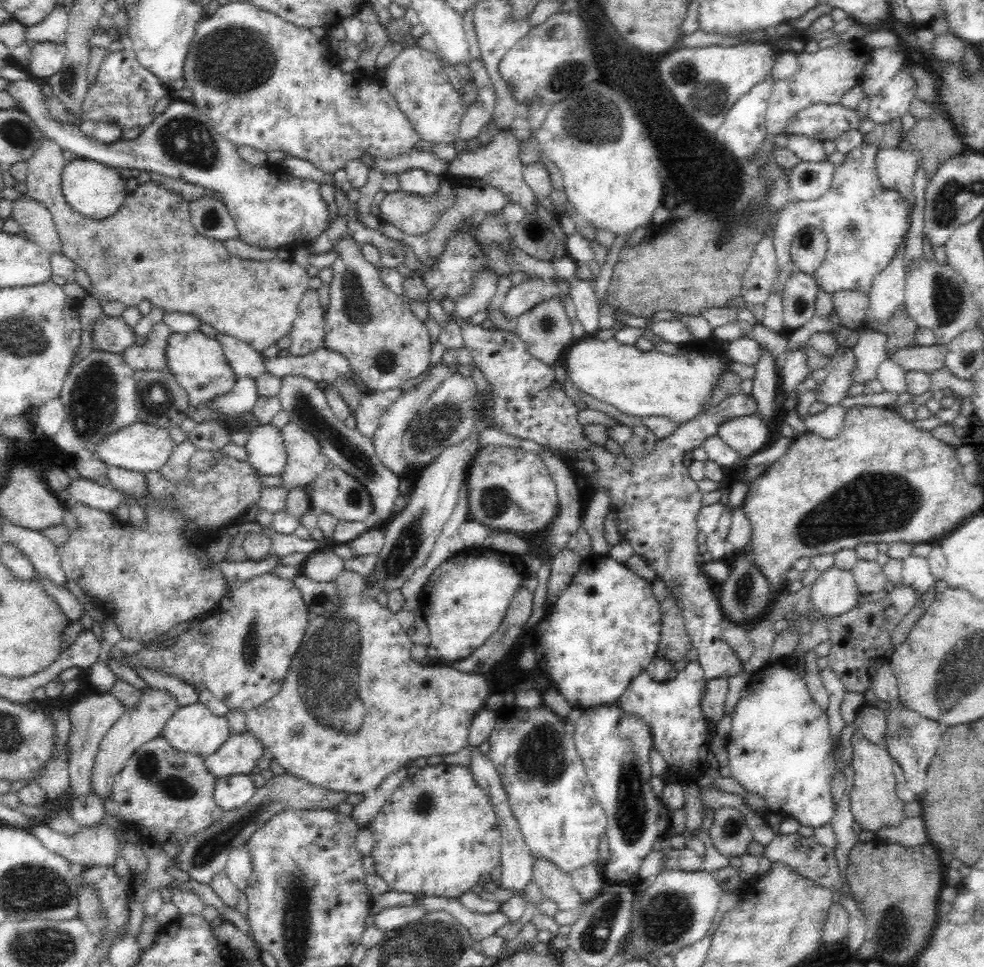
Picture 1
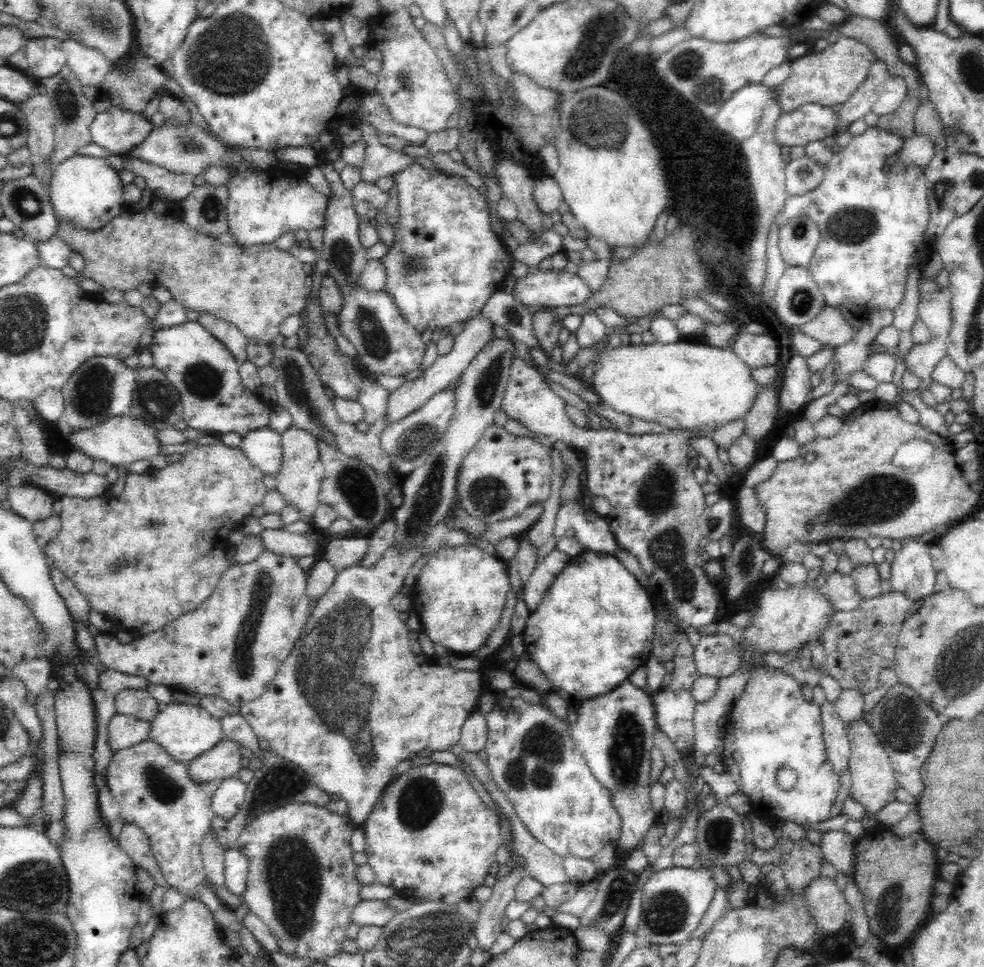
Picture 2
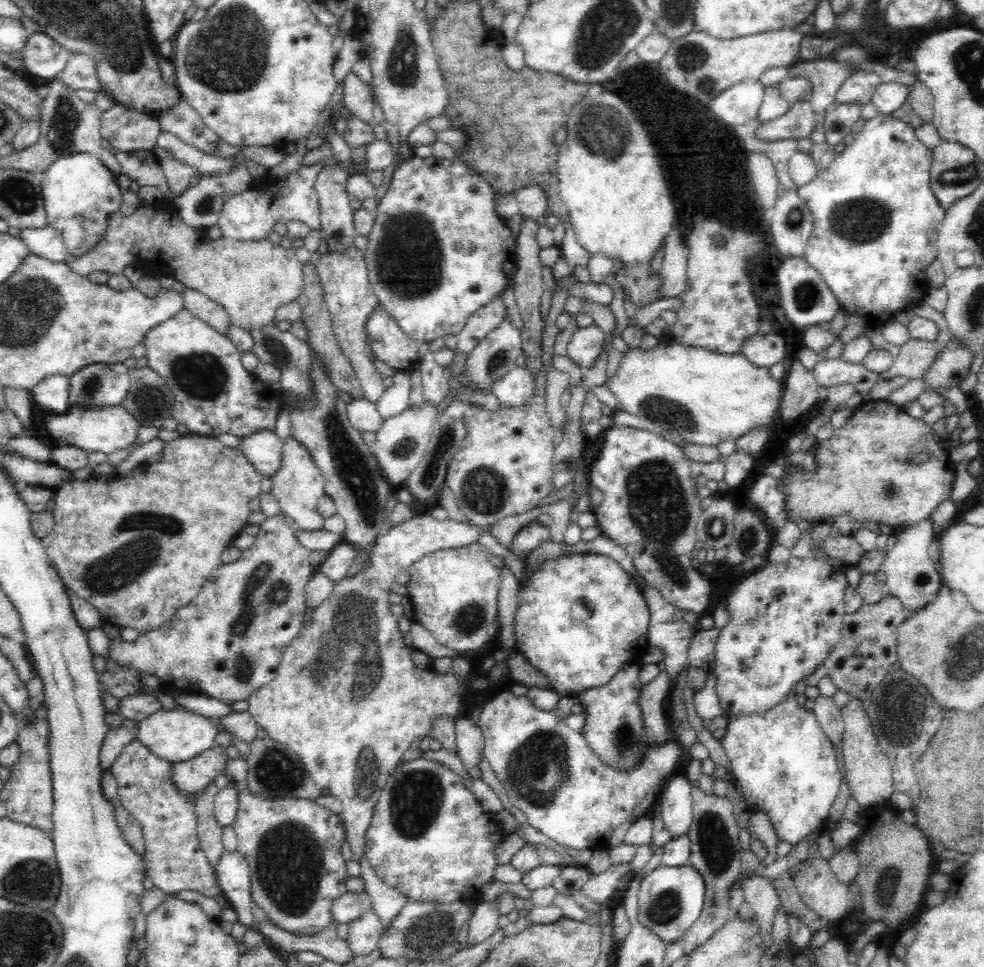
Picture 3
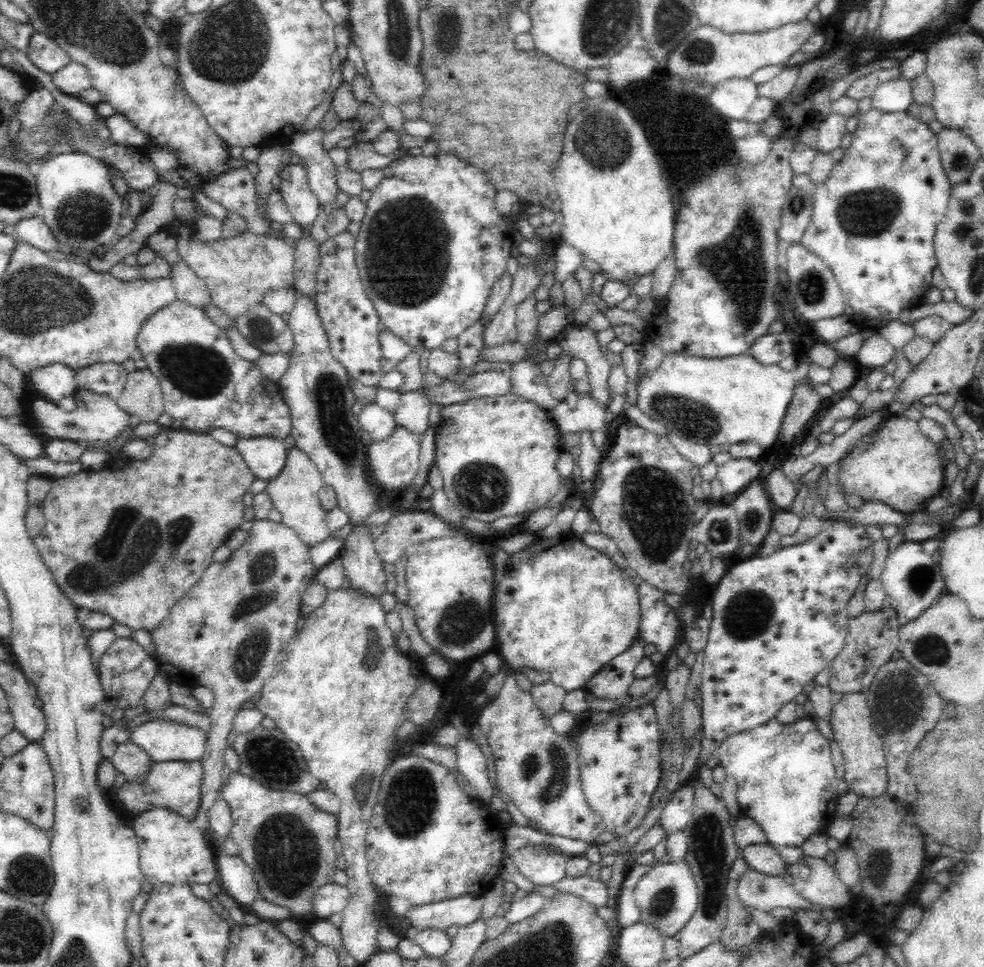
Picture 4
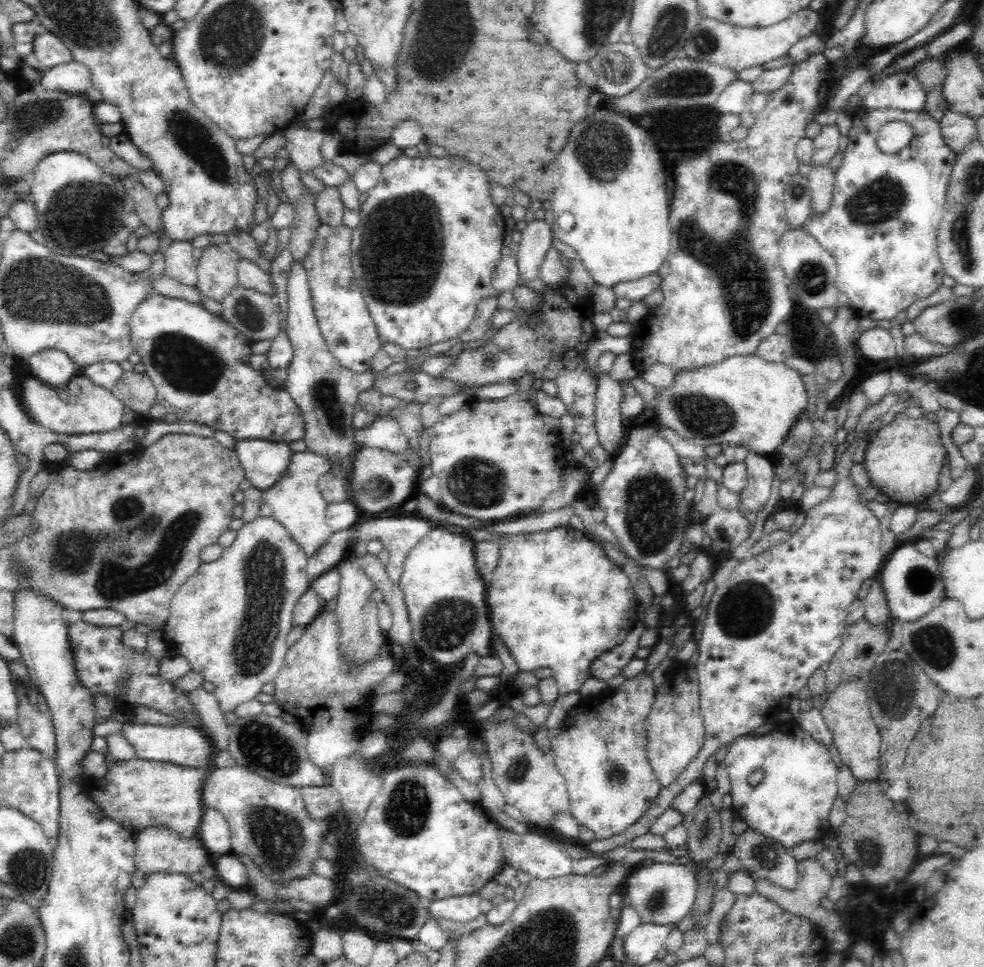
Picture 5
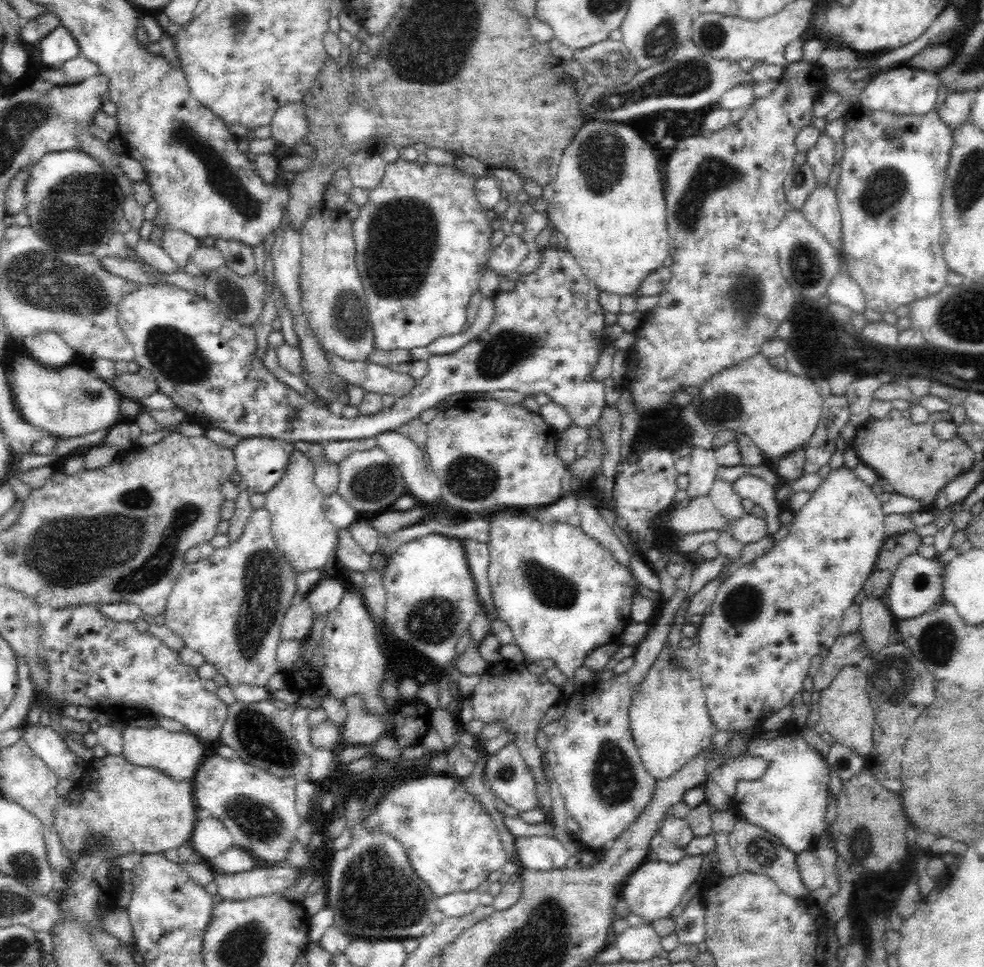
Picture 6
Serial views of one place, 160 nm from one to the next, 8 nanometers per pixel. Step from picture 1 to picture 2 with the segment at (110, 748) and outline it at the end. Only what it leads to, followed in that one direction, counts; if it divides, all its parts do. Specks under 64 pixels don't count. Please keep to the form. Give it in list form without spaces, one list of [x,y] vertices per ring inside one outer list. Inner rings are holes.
[[[115,714],[108,722],[108,740],[113,753],[148,739],[149,734],[150,721],[138,717]]]

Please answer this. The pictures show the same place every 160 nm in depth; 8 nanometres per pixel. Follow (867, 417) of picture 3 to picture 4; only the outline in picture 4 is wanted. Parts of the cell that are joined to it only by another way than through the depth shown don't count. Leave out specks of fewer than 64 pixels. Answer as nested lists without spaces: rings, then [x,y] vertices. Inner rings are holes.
[[[890,415],[884,418],[881,424],[882,428],[878,436],[873,436],[874,431],[864,436],[858,443],[850,446],[853,449],[848,450],[847,457],[840,462],[838,480],[843,494],[857,494],[865,502],[883,502],[894,511],[909,514],[936,505],[944,486],[945,471],[938,457],[938,447],[921,433],[918,423],[912,419]]]

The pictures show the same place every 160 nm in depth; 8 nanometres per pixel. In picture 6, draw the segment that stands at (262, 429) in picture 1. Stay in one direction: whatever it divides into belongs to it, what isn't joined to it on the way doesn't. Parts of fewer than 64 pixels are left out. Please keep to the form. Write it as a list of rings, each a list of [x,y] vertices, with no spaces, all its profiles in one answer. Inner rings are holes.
[[[242,437],[233,451],[240,481],[250,493],[266,493],[281,480],[294,447],[280,439]]]

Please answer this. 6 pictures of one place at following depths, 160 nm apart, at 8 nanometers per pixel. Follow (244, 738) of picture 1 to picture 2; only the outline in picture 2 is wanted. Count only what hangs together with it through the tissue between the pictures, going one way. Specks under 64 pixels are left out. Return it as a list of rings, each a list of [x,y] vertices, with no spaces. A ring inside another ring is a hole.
[[[223,738],[214,748],[188,763],[188,775],[194,782],[210,782],[236,776],[244,759],[238,742]]]

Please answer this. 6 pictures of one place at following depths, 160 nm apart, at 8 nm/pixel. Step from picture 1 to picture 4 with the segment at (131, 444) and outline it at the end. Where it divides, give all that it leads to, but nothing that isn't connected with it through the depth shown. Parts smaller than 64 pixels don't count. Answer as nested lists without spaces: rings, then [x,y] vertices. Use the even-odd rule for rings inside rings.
[[[76,390],[74,394],[76,409],[66,412],[59,406],[46,400],[40,395],[39,398],[30,402],[30,411],[28,414],[37,422],[40,433],[45,433],[51,438],[62,440],[71,440],[78,442],[94,442],[94,440],[112,440],[124,432],[124,428],[132,424],[134,419],[131,414],[122,410],[117,402],[105,394],[96,394],[91,390]]]

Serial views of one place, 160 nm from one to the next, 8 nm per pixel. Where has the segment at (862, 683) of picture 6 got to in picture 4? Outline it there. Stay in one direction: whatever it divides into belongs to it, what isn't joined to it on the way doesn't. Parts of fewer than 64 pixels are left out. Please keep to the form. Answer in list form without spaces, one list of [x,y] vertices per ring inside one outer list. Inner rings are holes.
[[[867,691],[843,694],[842,698],[832,706],[829,723],[834,734],[833,738],[843,754],[845,766],[843,778],[850,791],[859,798],[877,798],[887,793],[887,762],[882,749],[883,740],[874,731],[872,713],[867,705],[866,696]]]

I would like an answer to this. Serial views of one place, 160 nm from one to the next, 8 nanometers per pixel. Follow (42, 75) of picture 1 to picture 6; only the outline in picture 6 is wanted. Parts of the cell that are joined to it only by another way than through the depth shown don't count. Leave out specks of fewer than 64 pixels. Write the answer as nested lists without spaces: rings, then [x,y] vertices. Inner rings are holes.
[[[64,26],[54,28],[43,40],[36,54],[42,60],[44,68],[61,68],[64,62],[81,55],[81,50],[72,37],[72,32]]]

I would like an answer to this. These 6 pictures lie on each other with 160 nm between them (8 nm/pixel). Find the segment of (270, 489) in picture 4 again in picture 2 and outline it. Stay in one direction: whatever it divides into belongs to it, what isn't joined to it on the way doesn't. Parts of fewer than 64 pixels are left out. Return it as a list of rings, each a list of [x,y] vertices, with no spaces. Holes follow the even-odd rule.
[[[290,427],[281,434],[283,461],[280,470],[274,475],[276,490],[284,497],[288,506],[294,506],[301,512],[301,519],[314,528],[312,518],[318,508],[319,492],[324,476],[324,465],[319,458],[317,439],[298,427]]]

